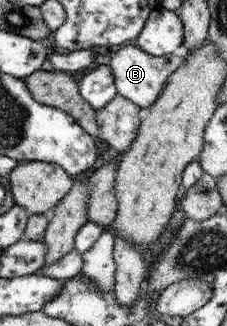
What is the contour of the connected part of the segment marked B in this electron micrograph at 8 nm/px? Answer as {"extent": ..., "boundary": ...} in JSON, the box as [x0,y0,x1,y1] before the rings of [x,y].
{"extent":[110,45,184,108],"boundary":[[[128,45],[114,50],[110,59],[110,67],[115,77],[117,94],[126,97],[142,108],[150,107],[162,91],[168,78],[182,65],[184,57],[169,54],[168,56],[156,57],[142,51],[140,47]]]}

